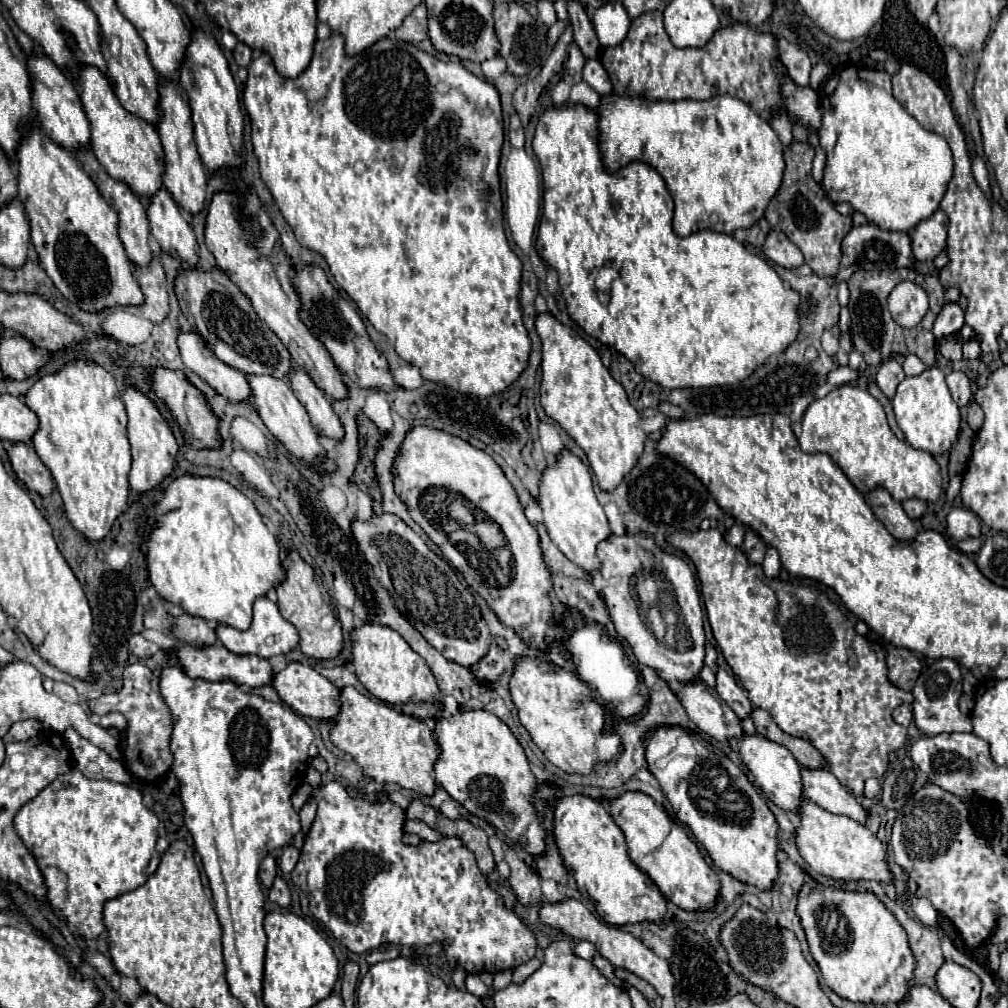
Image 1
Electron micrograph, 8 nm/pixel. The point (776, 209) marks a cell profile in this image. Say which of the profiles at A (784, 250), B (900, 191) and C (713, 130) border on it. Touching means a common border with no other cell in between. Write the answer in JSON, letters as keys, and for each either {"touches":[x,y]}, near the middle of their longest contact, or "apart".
{"A":{"touches":[792,242]},"B":{"touches":[826,194]},"C":{"touches":[780,183]}}

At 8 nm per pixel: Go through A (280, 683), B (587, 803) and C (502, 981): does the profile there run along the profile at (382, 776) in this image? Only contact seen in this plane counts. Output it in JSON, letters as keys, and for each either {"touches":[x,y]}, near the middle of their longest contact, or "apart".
{"A":{"touches":[338,707]},"B":"apart","C":"apart"}

